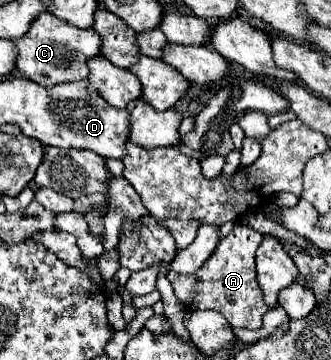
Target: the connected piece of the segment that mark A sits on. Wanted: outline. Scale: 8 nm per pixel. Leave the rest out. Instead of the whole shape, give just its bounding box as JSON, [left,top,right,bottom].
[167,223,269,329]

